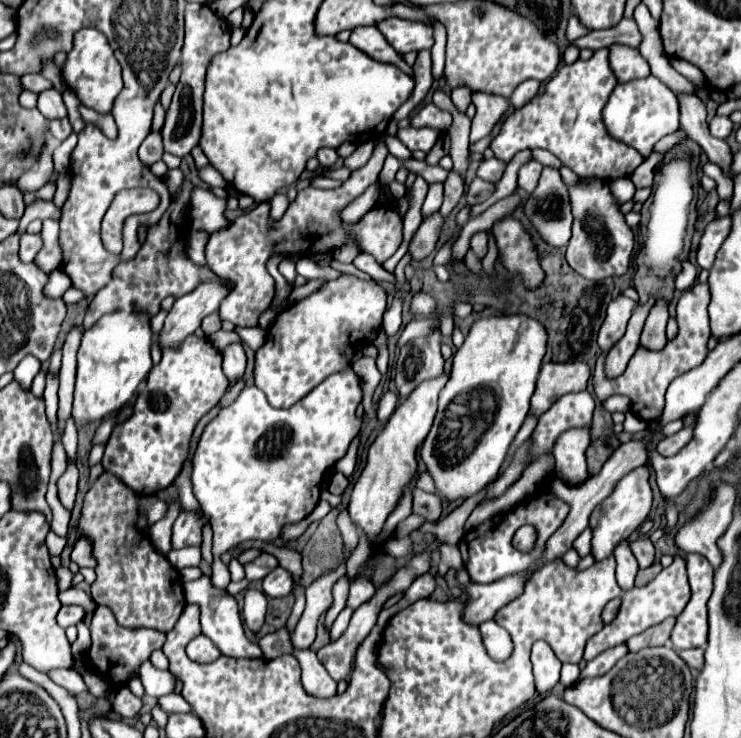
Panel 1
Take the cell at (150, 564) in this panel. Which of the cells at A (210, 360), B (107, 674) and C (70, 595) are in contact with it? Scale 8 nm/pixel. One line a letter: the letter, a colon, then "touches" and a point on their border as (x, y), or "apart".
A: touches (122, 481)
B: touches (128, 626)
C: touches (92, 597)

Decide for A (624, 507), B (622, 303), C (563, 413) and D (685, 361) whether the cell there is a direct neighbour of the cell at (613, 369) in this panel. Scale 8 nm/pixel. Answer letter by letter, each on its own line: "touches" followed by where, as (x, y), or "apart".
A: apart
B: touches (626, 327)
C: apart
D: touches (623, 369)

